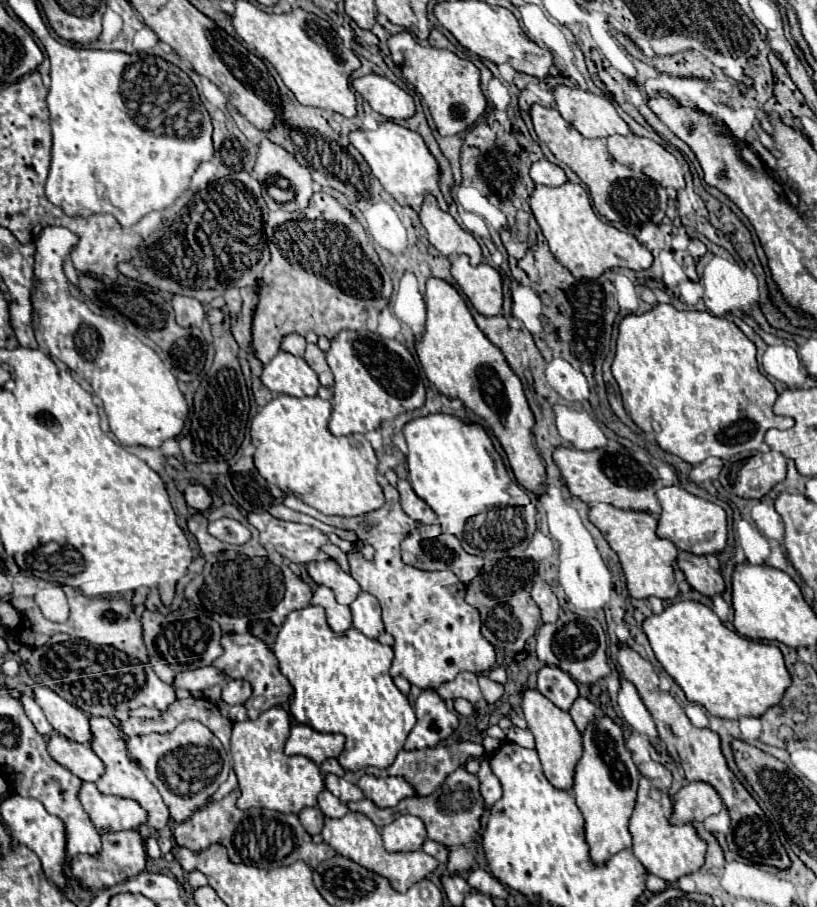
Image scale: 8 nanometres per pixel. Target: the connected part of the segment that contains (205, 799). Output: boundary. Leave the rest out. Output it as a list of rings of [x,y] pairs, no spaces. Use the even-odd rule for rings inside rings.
[[[196,720],[182,722],[176,730],[168,734],[126,738],[126,746],[128,756],[142,762],[144,774],[158,788],[176,824],[188,820],[196,810],[206,808],[212,794],[220,788],[222,782],[226,782],[232,770],[230,754],[224,750],[220,740],[202,722]]]

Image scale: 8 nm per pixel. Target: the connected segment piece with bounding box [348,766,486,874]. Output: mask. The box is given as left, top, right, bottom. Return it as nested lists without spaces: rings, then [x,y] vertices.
[[[466,766],[456,768],[446,780],[442,782],[442,788],[438,792],[432,792],[430,796],[410,796],[406,800],[400,800],[394,808],[378,808],[372,800],[364,798],[358,802],[348,802],[348,808],[354,812],[366,814],[378,828],[394,822],[400,814],[412,814],[418,816],[428,830],[428,838],[442,844],[448,850],[448,872],[458,874],[466,872],[476,866],[476,834],[480,830],[480,818],[486,810],[484,798],[480,794],[480,780],[478,774],[470,774]]]

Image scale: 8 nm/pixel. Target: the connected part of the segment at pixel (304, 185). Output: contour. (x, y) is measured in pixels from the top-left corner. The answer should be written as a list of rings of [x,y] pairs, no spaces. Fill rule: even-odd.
[[[264,138],[260,142],[258,158],[254,164],[254,176],[260,182],[260,180],[272,178],[274,174],[284,176],[290,182],[294,196],[296,196],[296,202],[298,202],[300,210],[304,210],[310,196],[312,196],[312,184],[314,184],[310,170],[304,164],[300,164],[294,154],[286,152],[286,148]]]

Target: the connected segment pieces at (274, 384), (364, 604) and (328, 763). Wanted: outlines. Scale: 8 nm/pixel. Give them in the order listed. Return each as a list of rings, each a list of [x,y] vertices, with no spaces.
[[[278,352],[264,366],[260,378],[270,392],[296,398],[314,396],[320,388],[320,380],[316,372],[306,364],[306,360],[300,356],[292,356],[290,352]]]
[[[360,592],[358,598],[350,604],[350,610],[354,618],[354,628],[358,628],[368,638],[378,638],[378,634],[384,630],[378,600],[368,592]]]
[[[330,758],[323,762],[320,766],[320,771],[323,776],[332,773],[343,777],[348,773],[345,769],[342,768],[336,758]]]

